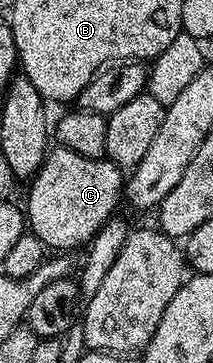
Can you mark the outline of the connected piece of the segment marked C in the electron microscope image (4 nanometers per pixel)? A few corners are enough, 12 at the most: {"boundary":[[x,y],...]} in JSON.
{"boundary":[[57,144],[28,183],[28,229],[88,247],[123,202],[123,170]]}

